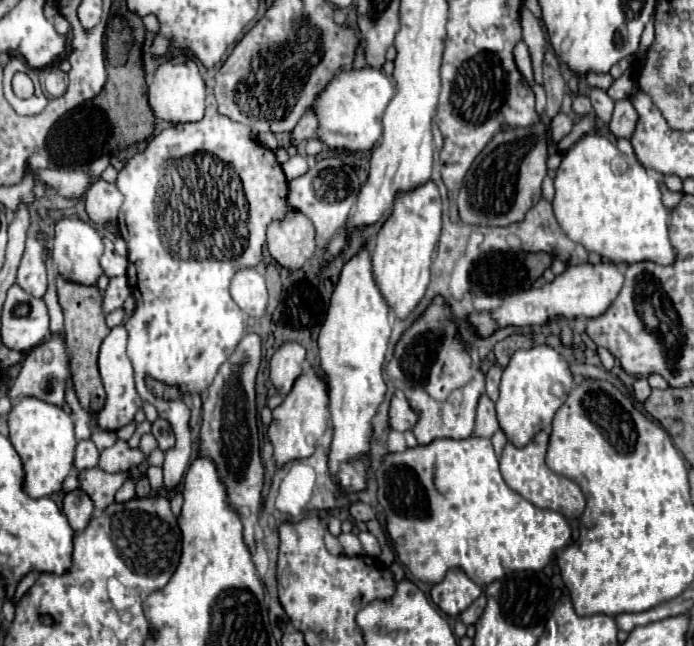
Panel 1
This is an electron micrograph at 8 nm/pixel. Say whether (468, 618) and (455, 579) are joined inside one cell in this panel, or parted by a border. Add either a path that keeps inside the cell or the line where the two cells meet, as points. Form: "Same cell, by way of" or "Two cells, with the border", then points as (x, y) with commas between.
Two cells, with the border (456, 620), (483, 593)

